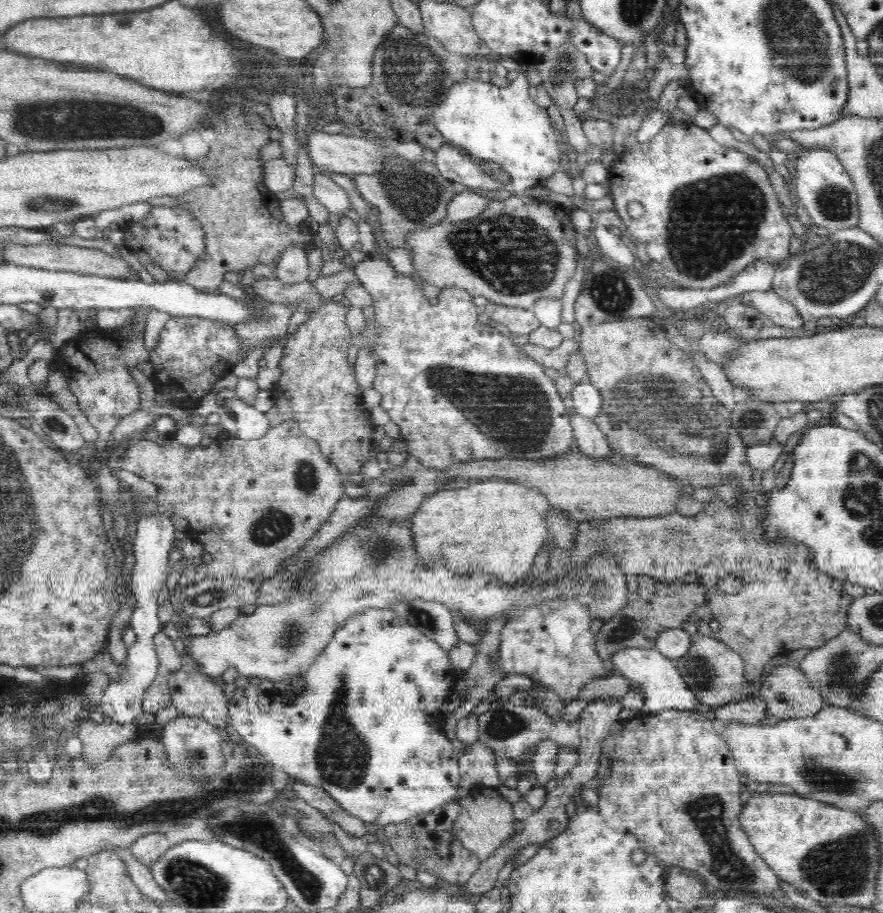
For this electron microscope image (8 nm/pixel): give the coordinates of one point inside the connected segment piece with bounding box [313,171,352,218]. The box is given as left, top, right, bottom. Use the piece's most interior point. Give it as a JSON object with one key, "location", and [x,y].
{"location":[333,197]}

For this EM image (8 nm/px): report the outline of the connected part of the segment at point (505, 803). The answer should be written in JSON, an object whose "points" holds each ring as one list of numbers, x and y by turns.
{"points":[[484,787,484,792,482,789,474,790,473,793,461,798,458,803,461,811,455,818,453,834,456,834,464,848,475,854,481,862,484,862,488,856,492,856,506,840,514,836,516,817,512,812,512,803,500,793,490,794,488,787]]}

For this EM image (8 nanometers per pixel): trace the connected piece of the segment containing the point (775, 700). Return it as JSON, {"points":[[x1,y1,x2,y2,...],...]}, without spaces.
{"points":[[794,663,774,667,760,688,767,715,779,720,814,716,822,710,823,698]]}

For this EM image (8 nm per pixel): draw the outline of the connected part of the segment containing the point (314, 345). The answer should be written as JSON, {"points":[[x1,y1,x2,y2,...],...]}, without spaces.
{"points":[[327,302,316,312,308,313,309,319,300,324,296,332,289,336,288,343,283,349,283,357,278,364,281,370,279,381,269,389,273,406,265,414,271,427,280,425,284,420,296,422,303,435,316,441,322,454,344,476,360,473,366,460,373,457,370,450,376,446,370,439,374,432,374,424,370,418,369,408,362,400,355,365,348,361,352,334,346,324,347,314,347,303]]}

